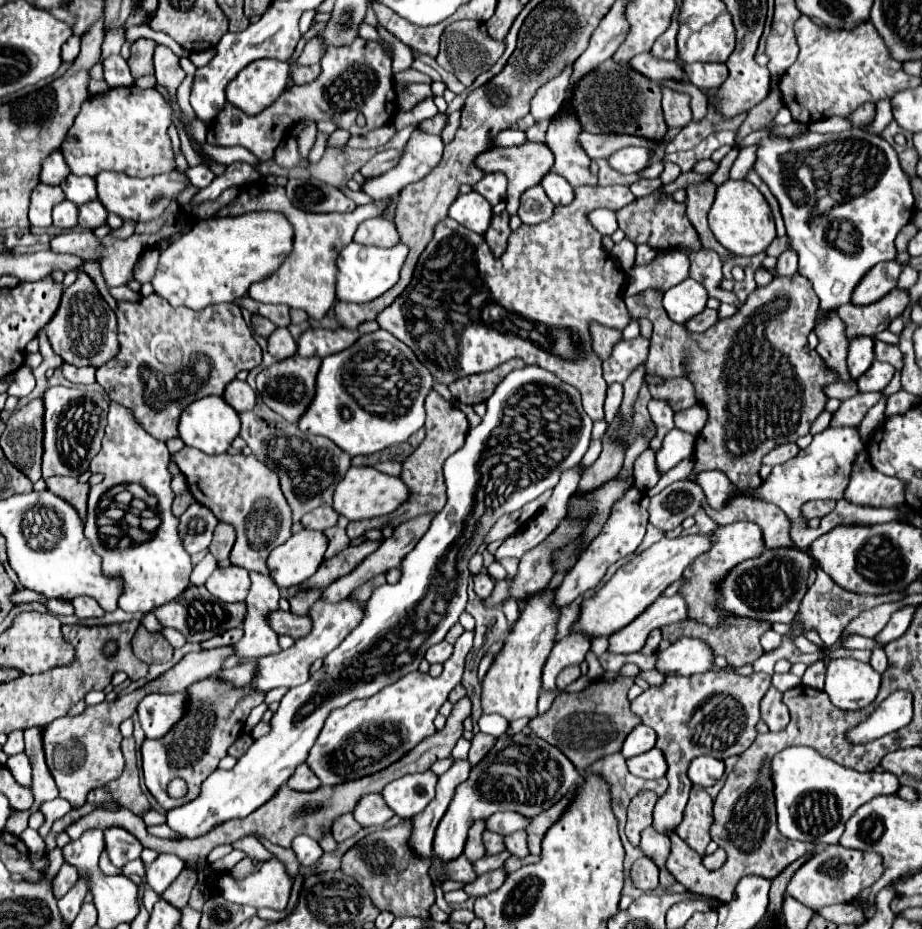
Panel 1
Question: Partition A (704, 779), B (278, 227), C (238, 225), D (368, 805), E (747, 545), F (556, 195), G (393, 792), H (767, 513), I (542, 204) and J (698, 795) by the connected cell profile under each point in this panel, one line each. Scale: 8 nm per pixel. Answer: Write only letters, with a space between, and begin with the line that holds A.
A
B C
D
E
F
G
H
I
J

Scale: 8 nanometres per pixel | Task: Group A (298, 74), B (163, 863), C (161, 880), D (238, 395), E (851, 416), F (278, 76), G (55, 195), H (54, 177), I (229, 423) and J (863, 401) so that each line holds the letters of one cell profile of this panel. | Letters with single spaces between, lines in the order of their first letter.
A
B C
D
E J
F
G
H
I

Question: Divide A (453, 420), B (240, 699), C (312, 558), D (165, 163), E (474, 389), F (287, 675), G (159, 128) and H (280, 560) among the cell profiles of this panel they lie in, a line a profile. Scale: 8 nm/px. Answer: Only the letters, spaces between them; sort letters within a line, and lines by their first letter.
A
B
C H
D G
E
F

